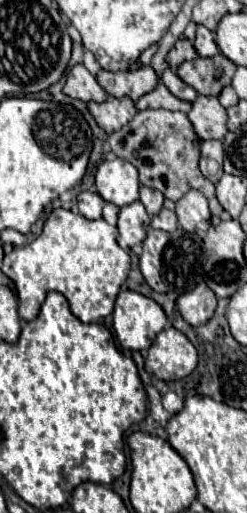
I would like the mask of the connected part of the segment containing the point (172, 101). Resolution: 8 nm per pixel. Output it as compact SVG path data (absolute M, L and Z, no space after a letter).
M159 83L153 91L139 97L135 107L137 109L171 109L171 111L187 113L191 109L191 103L177 99L175 95L171 95L171 91L167 87L163 87L163 83Z

